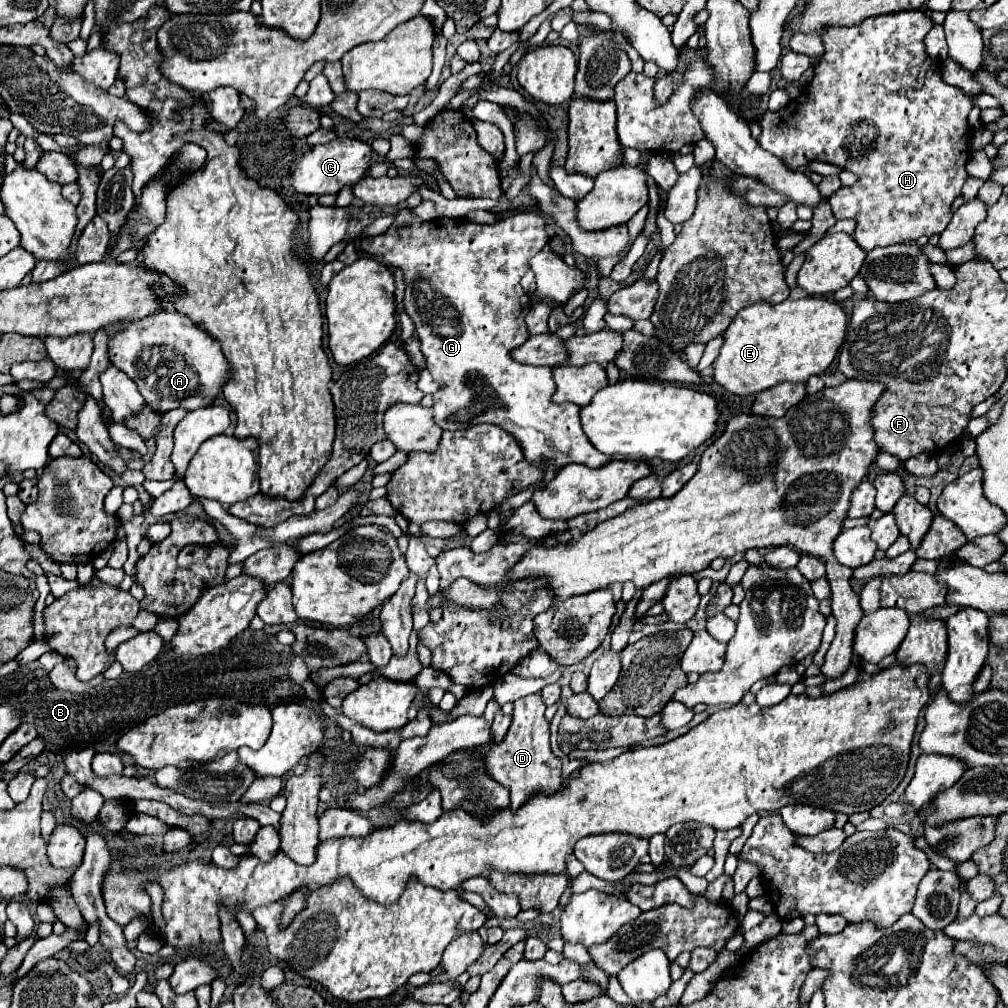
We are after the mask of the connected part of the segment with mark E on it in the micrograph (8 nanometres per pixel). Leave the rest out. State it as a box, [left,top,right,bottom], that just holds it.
[713,297,847,395]

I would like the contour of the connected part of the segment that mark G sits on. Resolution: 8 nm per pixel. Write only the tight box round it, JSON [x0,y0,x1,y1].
[361,211,613,483]

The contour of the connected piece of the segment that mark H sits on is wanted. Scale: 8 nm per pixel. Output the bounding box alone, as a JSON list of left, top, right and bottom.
[761,11,971,251]

